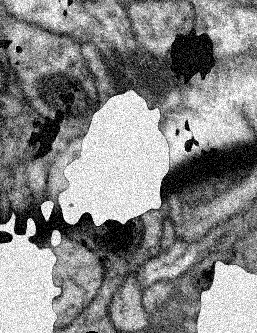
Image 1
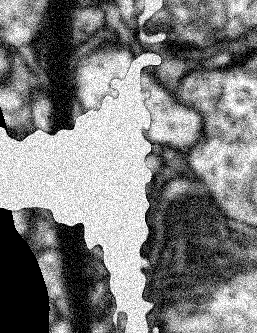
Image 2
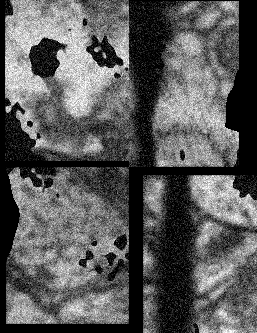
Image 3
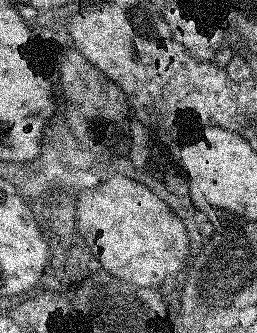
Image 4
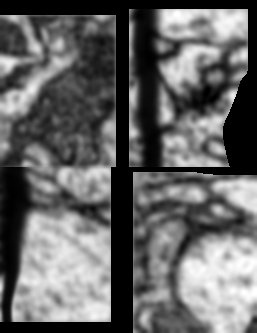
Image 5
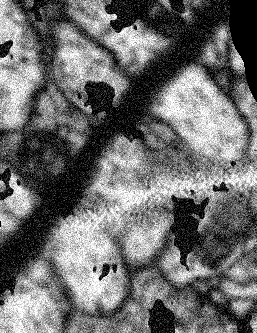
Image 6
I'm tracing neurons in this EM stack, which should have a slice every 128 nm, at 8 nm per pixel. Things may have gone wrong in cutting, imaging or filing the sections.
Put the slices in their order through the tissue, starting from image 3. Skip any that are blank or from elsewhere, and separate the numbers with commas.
3, 6, 4, 1, 2, 5

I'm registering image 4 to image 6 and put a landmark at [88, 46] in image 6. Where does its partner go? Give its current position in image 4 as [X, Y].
[108, 82]

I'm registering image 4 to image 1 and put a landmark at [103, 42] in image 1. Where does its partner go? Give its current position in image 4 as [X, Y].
[136, 86]

